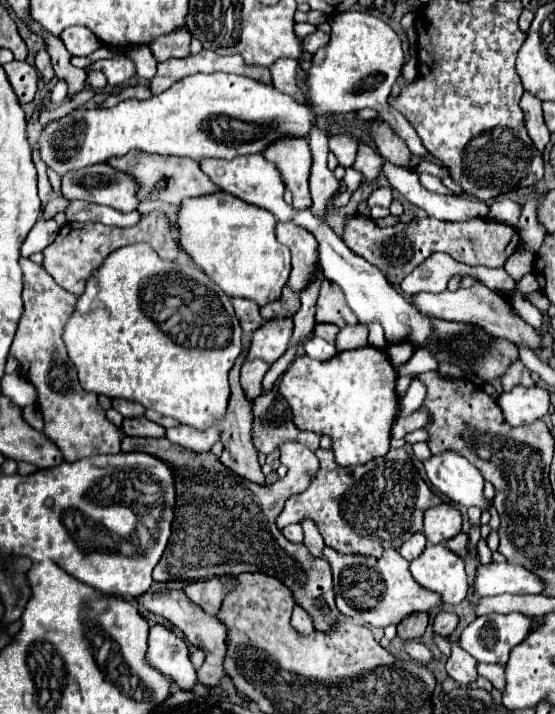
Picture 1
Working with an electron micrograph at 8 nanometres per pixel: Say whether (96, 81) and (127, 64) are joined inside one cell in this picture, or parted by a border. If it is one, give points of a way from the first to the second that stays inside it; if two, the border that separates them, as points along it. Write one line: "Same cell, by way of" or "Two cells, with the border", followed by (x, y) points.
Two cells, with the border (89, 72), (98, 71), (104, 73), (107, 80), (108, 89)

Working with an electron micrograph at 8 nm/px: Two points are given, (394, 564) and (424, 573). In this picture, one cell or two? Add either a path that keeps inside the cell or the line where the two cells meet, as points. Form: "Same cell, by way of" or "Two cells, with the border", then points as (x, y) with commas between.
Two cells, with the border (410, 562), (410, 572), (413, 579), (421, 587), (442, 596), (445, 607)

